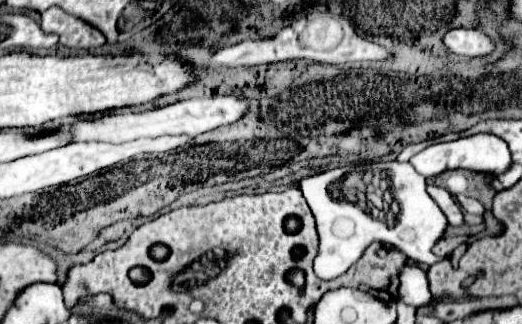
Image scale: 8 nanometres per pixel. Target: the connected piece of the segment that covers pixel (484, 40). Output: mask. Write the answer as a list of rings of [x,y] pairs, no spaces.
[[[451,28],[443,34],[443,44],[447,50],[459,56],[483,56],[493,50],[493,42],[477,30],[465,28]]]

